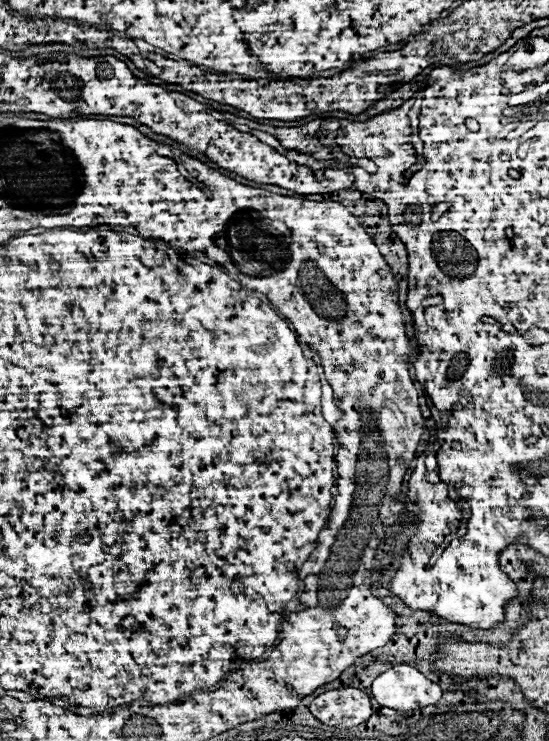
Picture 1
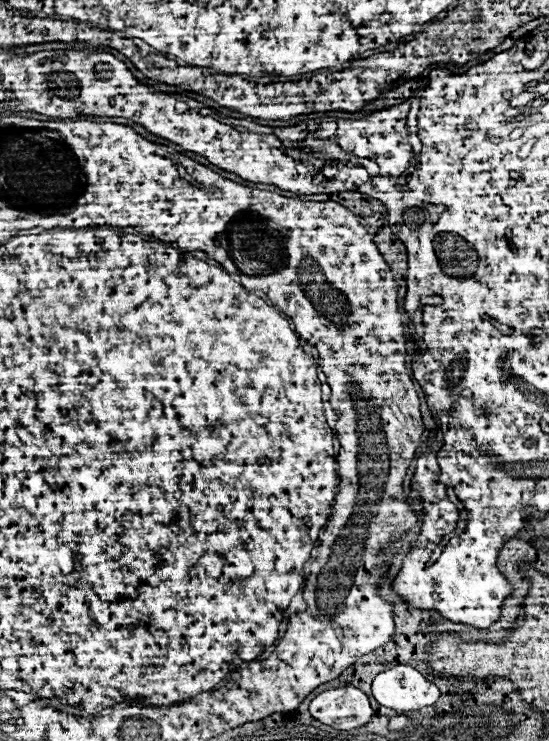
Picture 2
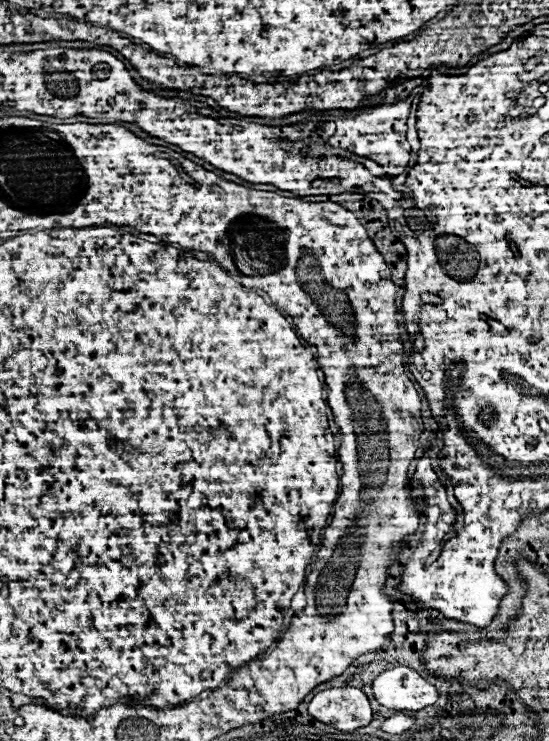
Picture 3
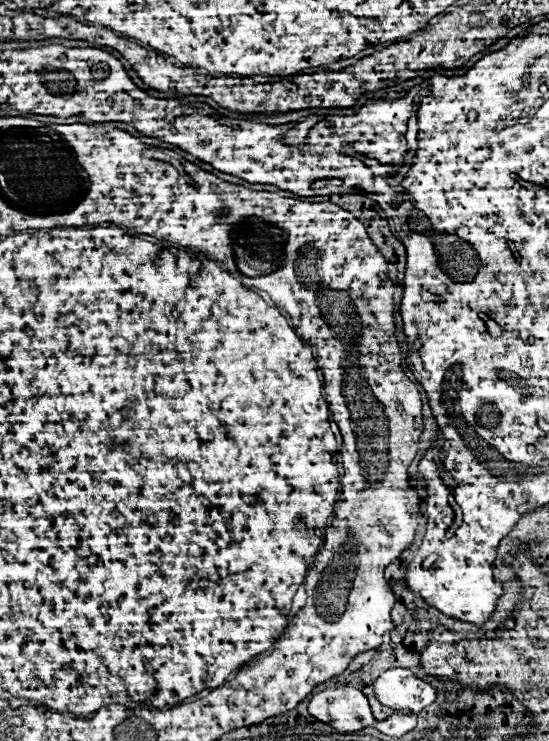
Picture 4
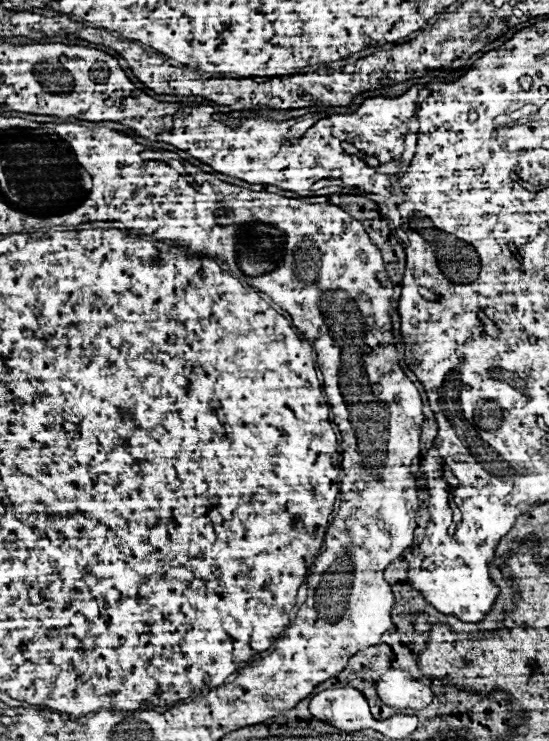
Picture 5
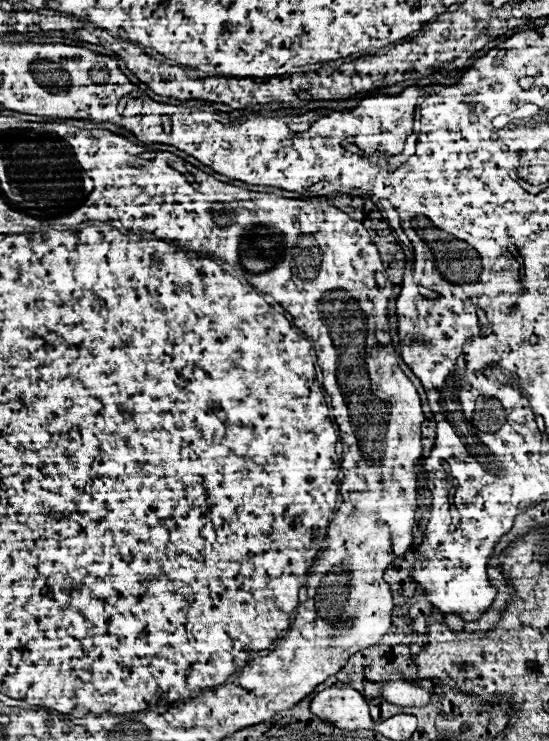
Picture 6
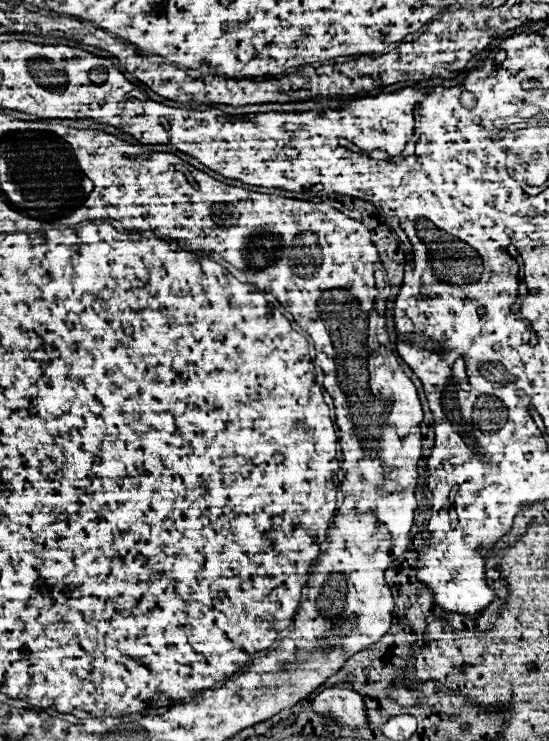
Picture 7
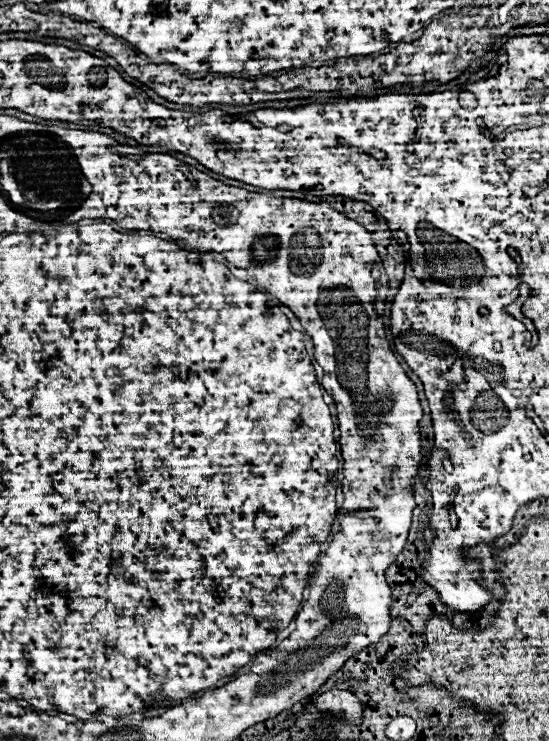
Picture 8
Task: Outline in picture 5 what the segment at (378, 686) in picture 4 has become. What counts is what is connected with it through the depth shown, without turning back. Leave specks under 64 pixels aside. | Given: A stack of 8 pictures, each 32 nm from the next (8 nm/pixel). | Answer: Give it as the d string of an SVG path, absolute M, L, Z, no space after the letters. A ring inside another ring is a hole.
M388 670L376 682L378 698L392 708L422 710L434 700L434 690L422 680L412 678L406 670Z

